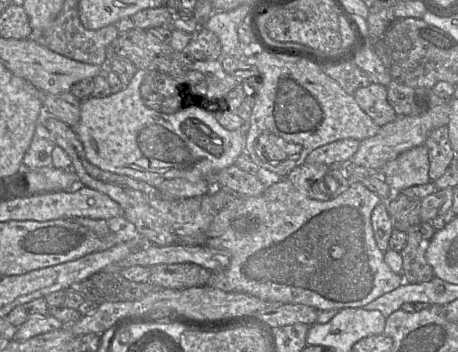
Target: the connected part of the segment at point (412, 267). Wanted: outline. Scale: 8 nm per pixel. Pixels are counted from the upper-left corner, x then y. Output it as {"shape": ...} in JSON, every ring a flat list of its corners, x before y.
{"shape":[[420,222,407,232,406,245,400,252,403,259,404,281,420,284,433,279,434,271,425,255,434,233,431,222]]}

